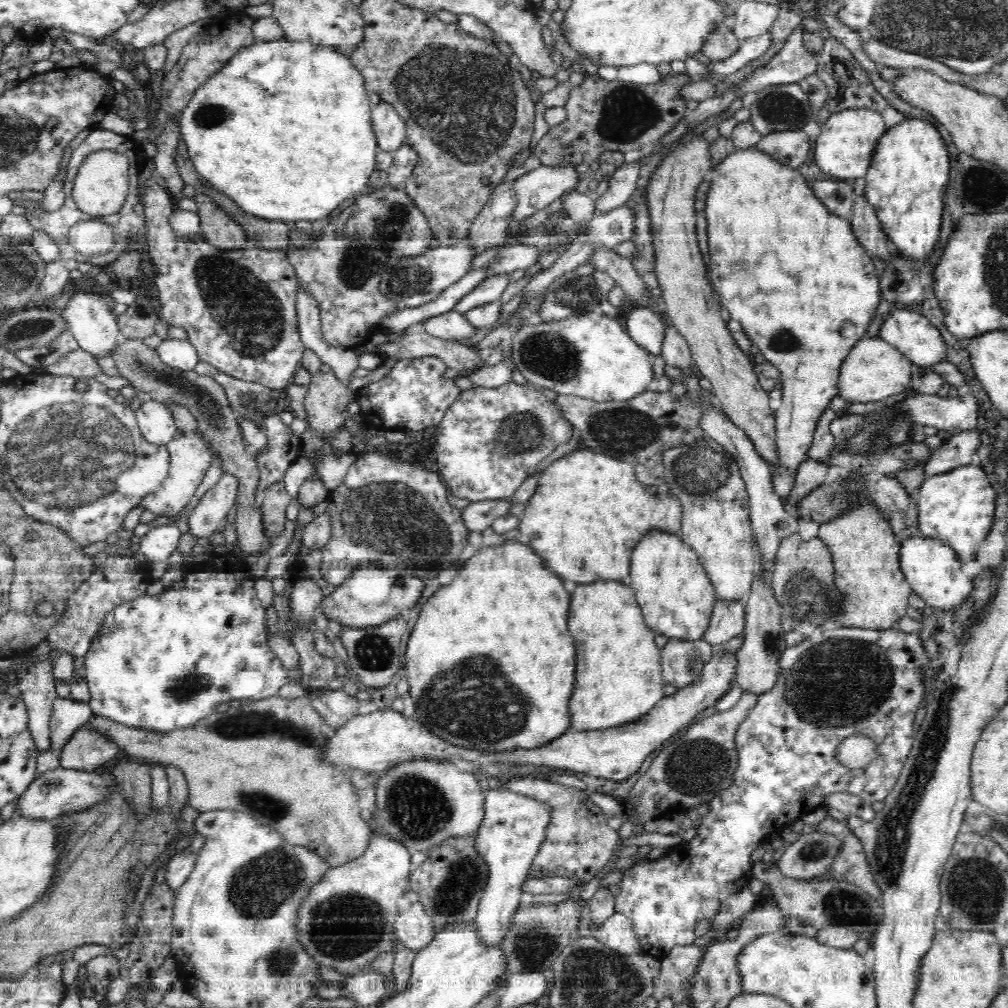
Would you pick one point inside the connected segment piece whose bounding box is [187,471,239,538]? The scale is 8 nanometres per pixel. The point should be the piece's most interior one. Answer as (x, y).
(209, 514)

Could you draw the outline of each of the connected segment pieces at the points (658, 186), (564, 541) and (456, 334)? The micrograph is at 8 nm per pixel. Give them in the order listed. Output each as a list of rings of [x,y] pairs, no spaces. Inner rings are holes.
[[[698,135],[692,137],[688,142],[679,144],[675,149],[668,149],[664,160],[655,168],[648,184],[646,185],[646,200],[651,222],[651,243],[655,254],[655,271],[663,292],[663,307],[669,315],[670,321],[687,342],[698,371],[702,377],[712,383],[712,392],[716,400],[723,408],[723,412],[748,435],[753,443],[757,454],[765,461],[768,461],[771,470],[780,466],[779,448],[776,447],[775,413],[768,405],[768,392],[764,391],[754,374],[753,364],[748,362],[750,355],[744,353],[736,344],[722,320],[721,305],[714,298],[714,291],[709,282],[708,272],[704,268],[704,258],[700,254],[698,241],[696,239],[696,210],[694,201],[696,189],[700,182],[706,180],[712,167],[709,143]]]
[[[582,446],[570,452],[570,454],[566,454],[563,458],[558,458],[558,460],[552,462],[552,464],[545,468],[540,474],[535,493],[528,499],[529,502],[524,510],[523,518],[519,526],[523,539],[532,547],[532,550],[536,551],[536,554],[540,554],[544,558],[544,564],[552,572],[556,572],[564,580],[572,580],[572,582],[580,582],[580,584],[592,584],[596,580],[622,580],[622,582],[626,582],[631,572],[630,554],[632,554],[634,544],[648,530],[652,530],[652,532],[664,531],[678,535],[683,517],[680,501],[677,500],[676,496],[673,496],[670,490],[664,493],[650,494],[646,492],[646,486],[636,480],[636,476],[634,476],[634,465],[606,454],[596,453]]]
[[[454,309],[428,318],[422,324],[428,335],[443,340],[457,341],[462,338],[472,338],[476,334],[476,327],[463,314]]]

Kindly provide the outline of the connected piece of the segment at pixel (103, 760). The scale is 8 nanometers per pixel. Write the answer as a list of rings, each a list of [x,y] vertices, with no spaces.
[[[85,723],[58,753],[59,766],[92,772],[102,768],[108,761],[116,761],[119,751],[119,745],[114,739]]]

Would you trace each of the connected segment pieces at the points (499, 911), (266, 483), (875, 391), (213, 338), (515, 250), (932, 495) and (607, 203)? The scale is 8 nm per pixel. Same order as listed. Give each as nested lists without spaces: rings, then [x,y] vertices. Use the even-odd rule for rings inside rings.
[[[502,790],[485,792],[484,820],[476,836],[477,852],[488,864],[488,882],[477,908],[476,920],[481,940],[488,943],[504,941],[512,915],[520,906],[521,888],[530,880],[529,872],[536,854],[546,839],[546,826],[550,824],[550,805],[540,803],[530,797]]]
[[[279,415],[264,418],[267,434],[266,452],[255,453],[260,471],[257,490],[266,490],[272,484],[283,480],[290,465],[302,457],[303,442],[288,425],[282,423]]]
[[[874,336],[862,338],[852,352],[844,359],[842,374],[840,377],[840,398],[850,399],[852,402],[876,402],[891,397],[892,394],[900,394],[911,386],[912,373],[916,366],[911,359],[900,352],[895,344]]]
[[[154,172],[147,179],[150,183],[158,182],[156,185],[150,185],[146,191],[145,205],[147,206],[147,211],[145,213],[145,223],[147,229],[144,234],[144,243],[147,256],[147,266],[149,266],[154,271],[154,282],[159,292],[158,300],[160,301],[160,308],[162,308],[160,317],[164,321],[173,327],[181,327],[188,333],[188,340],[198,352],[198,357],[200,360],[208,362],[218,368],[218,370],[228,374],[232,377],[238,378],[242,381],[254,382],[266,386],[266,388],[284,389],[293,383],[294,374],[301,366],[301,360],[306,348],[300,339],[299,330],[299,319],[296,311],[298,290],[300,288],[298,277],[296,276],[296,271],[294,270],[292,263],[288,260],[288,256],[284,254],[282,249],[263,249],[259,246],[253,244],[249,245],[247,248],[236,249],[236,250],[226,250],[220,247],[212,246],[208,244],[204,238],[196,236],[196,239],[187,240],[184,237],[177,235],[176,232],[172,230],[172,225],[170,225],[170,214],[176,209],[176,204],[172,202],[172,197],[168,193],[168,189],[163,186],[160,182],[160,176]]]
[[[521,242],[503,243],[497,255],[485,263],[485,272],[492,275],[508,275],[516,269],[527,269],[538,260],[540,250]]]
[[[978,465],[958,466],[925,478],[918,492],[913,494],[918,509],[919,535],[947,543],[956,550],[956,554],[960,554],[960,558],[964,558],[964,562],[970,562],[974,558],[978,544],[990,534],[990,528],[994,524],[994,486],[990,486],[984,473]]]
[[[632,155],[629,160],[630,163],[624,162],[618,168],[613,168],[606,192],[595,201],[598,213],[611,211],[625,205],[630,196],[634,194],[641,164]]]

